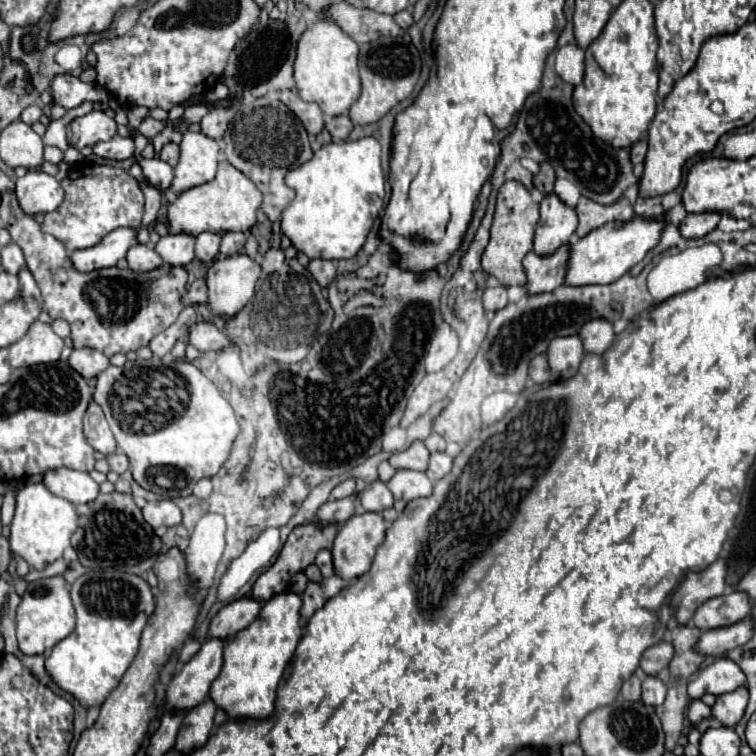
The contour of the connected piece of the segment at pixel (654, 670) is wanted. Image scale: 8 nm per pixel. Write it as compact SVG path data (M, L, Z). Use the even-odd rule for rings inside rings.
M657 643L643 653L639 667L647 675L657 675L661 669L665 669L669 665L671 657L673 657L673 645L671 643Z

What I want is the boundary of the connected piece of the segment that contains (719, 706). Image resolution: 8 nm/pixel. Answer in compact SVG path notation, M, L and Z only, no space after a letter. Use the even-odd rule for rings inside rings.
M739 687L731 693L719 695L713 705L713 717L717 721L721 721L721 725L725 725L725 727L735 727L745 713L747 701L749 701L747 687Z

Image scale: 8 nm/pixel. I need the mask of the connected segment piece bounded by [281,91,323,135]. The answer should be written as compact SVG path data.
M283 91L281 101L303 121L309 135L317 135L323 129L323 111L317 103L305 103L297 91Z

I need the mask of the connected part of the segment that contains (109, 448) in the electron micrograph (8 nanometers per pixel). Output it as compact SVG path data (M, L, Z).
M97 403L89 405L85 419L83 419L83 429L85 429L85 437L87 437L89 445L95 451L103 453L105 457L115 453L115 449L117 449L115 437L113 437L109 423L107 423L107 419L105 419L105 415Z

